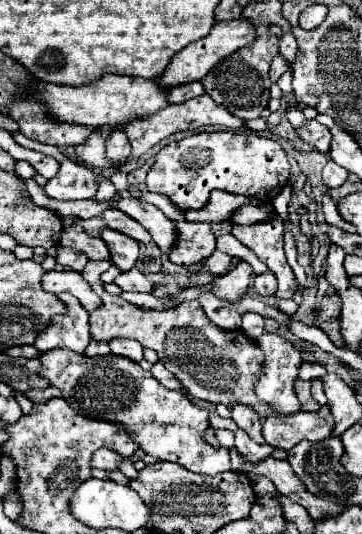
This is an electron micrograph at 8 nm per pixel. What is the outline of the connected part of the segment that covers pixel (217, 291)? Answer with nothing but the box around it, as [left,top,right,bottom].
[212,261,252,305]

